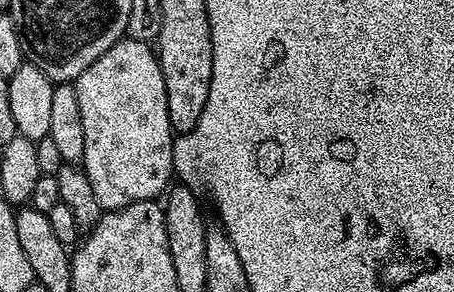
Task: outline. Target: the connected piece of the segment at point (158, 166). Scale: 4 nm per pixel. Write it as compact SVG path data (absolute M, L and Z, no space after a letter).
M122 39L115 42L87 67L87 71L77 76L75 88L79 116L83 118L83 168L87 179L91 179L95 199L99 199L102 210L122 209L131 203L160 198L170 184L169 177L174 176L175 134L167 115L167 91L154 46L148 41Z

